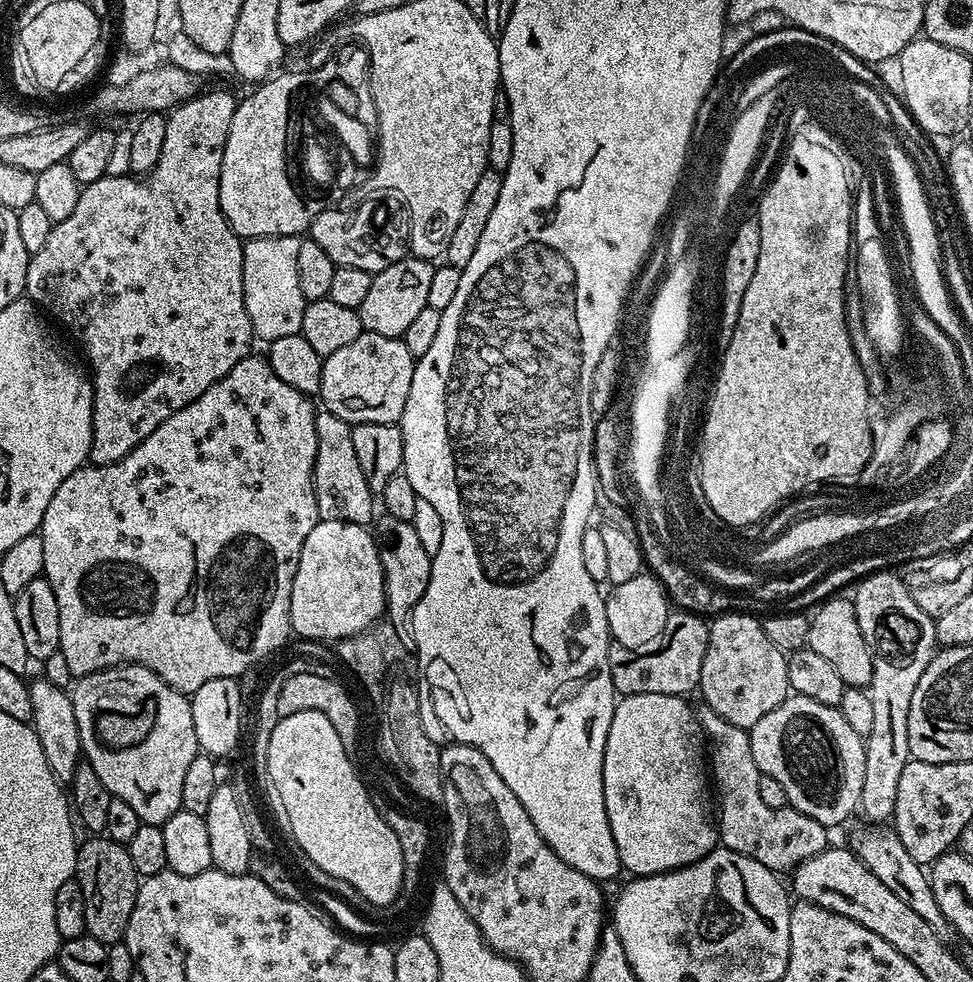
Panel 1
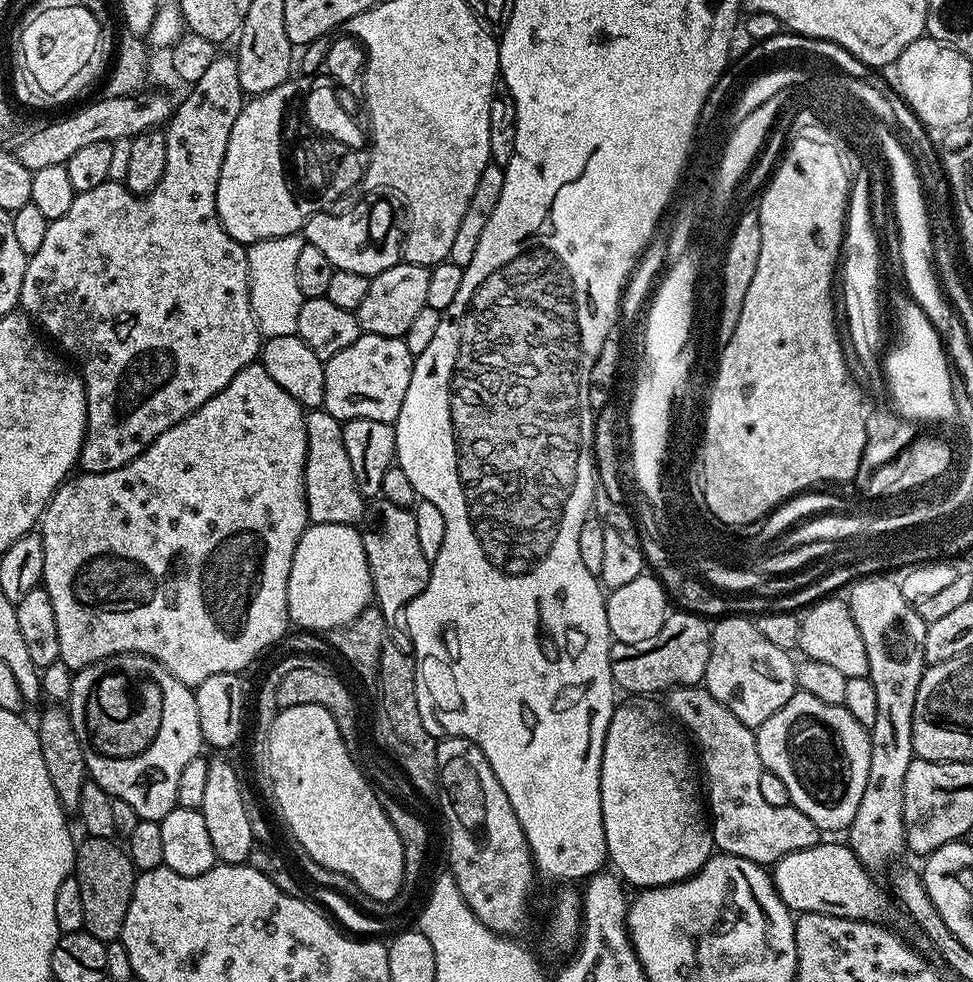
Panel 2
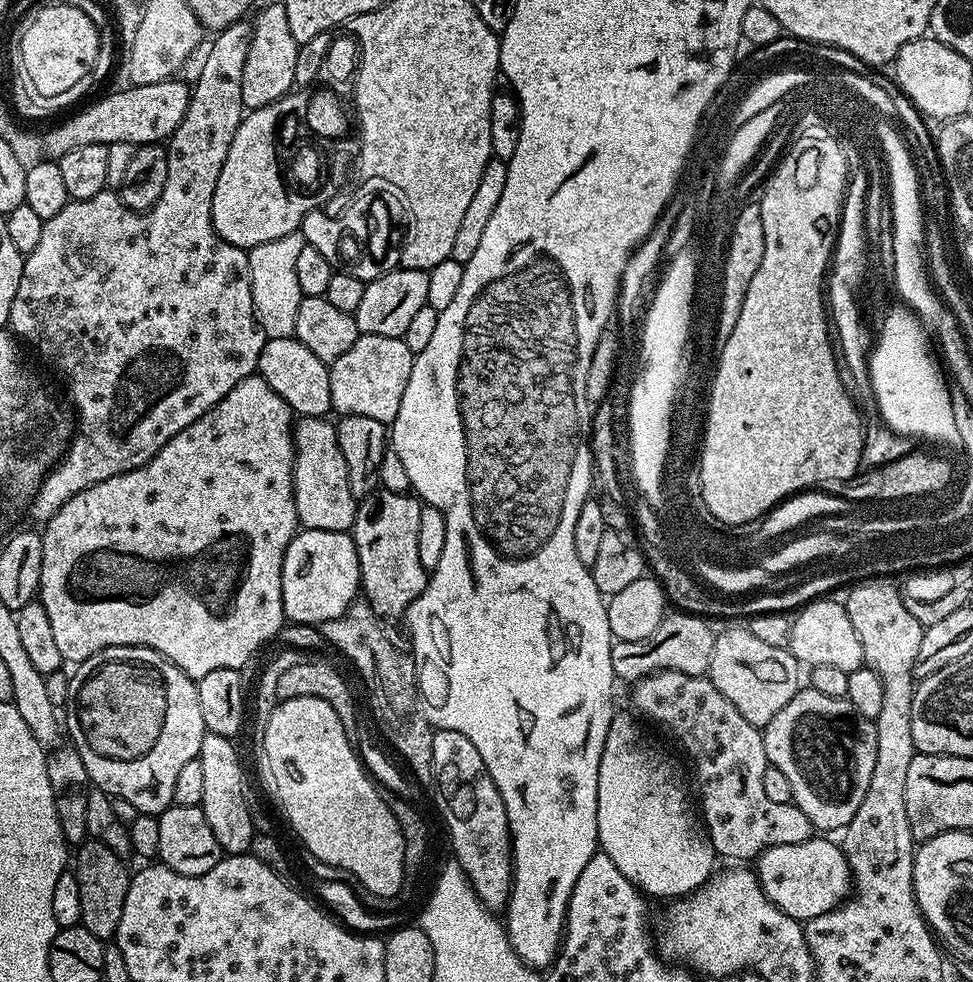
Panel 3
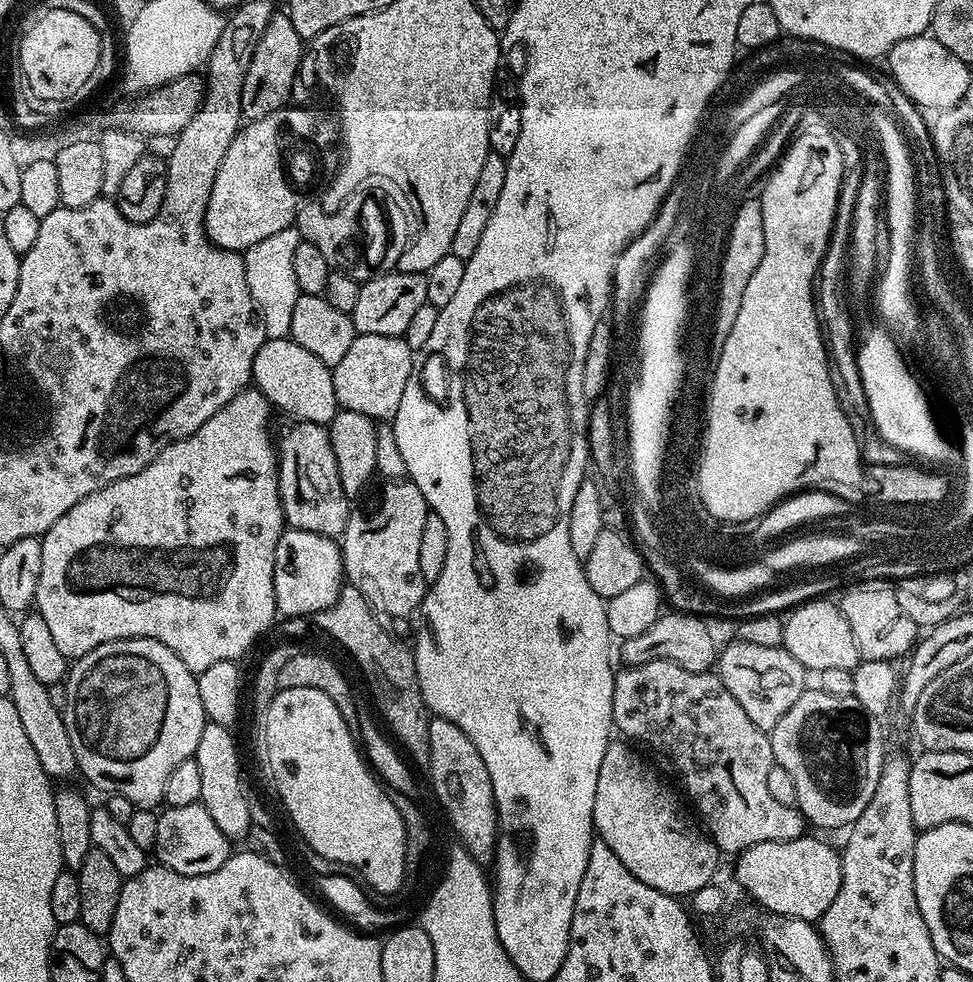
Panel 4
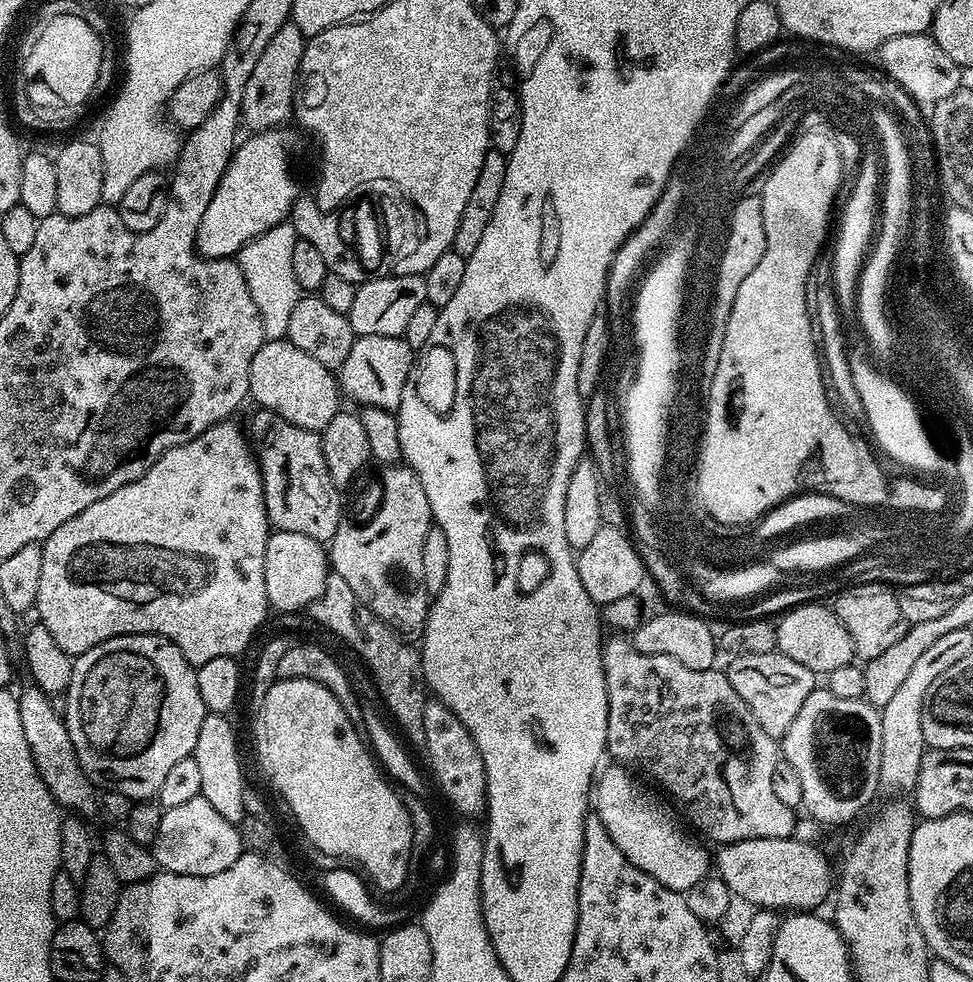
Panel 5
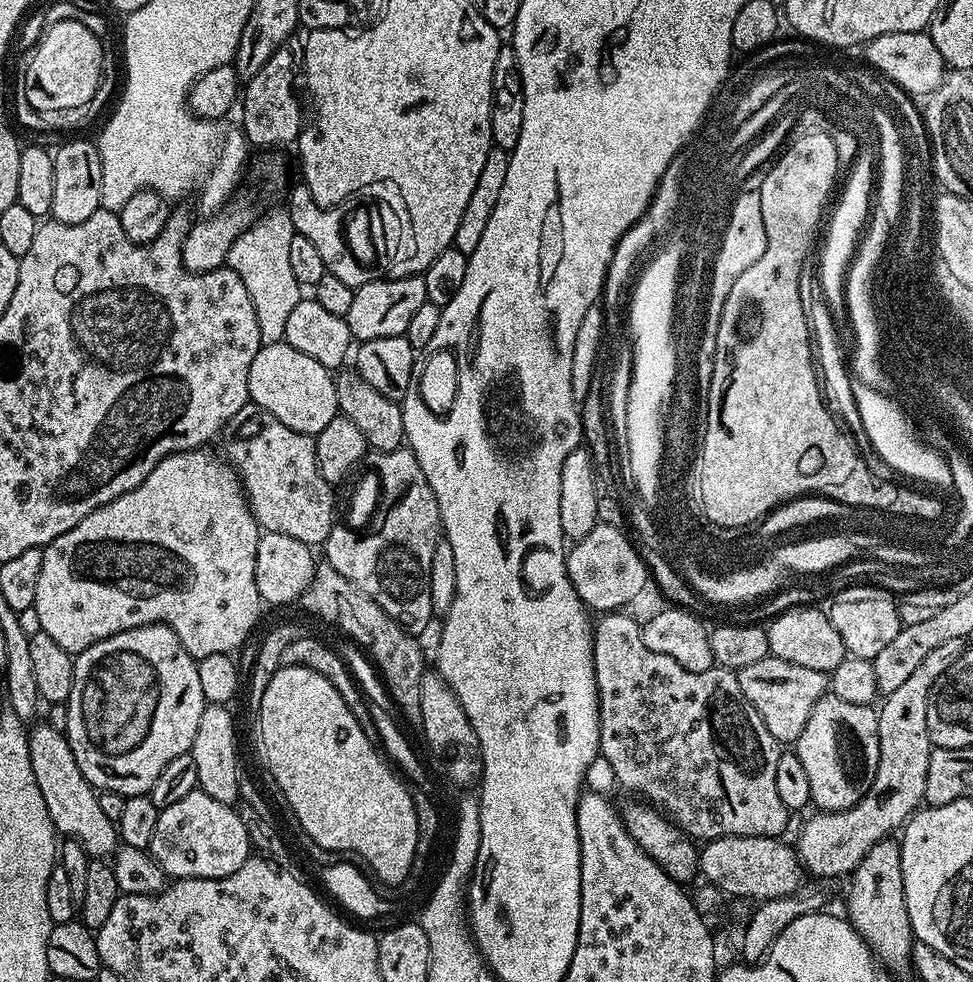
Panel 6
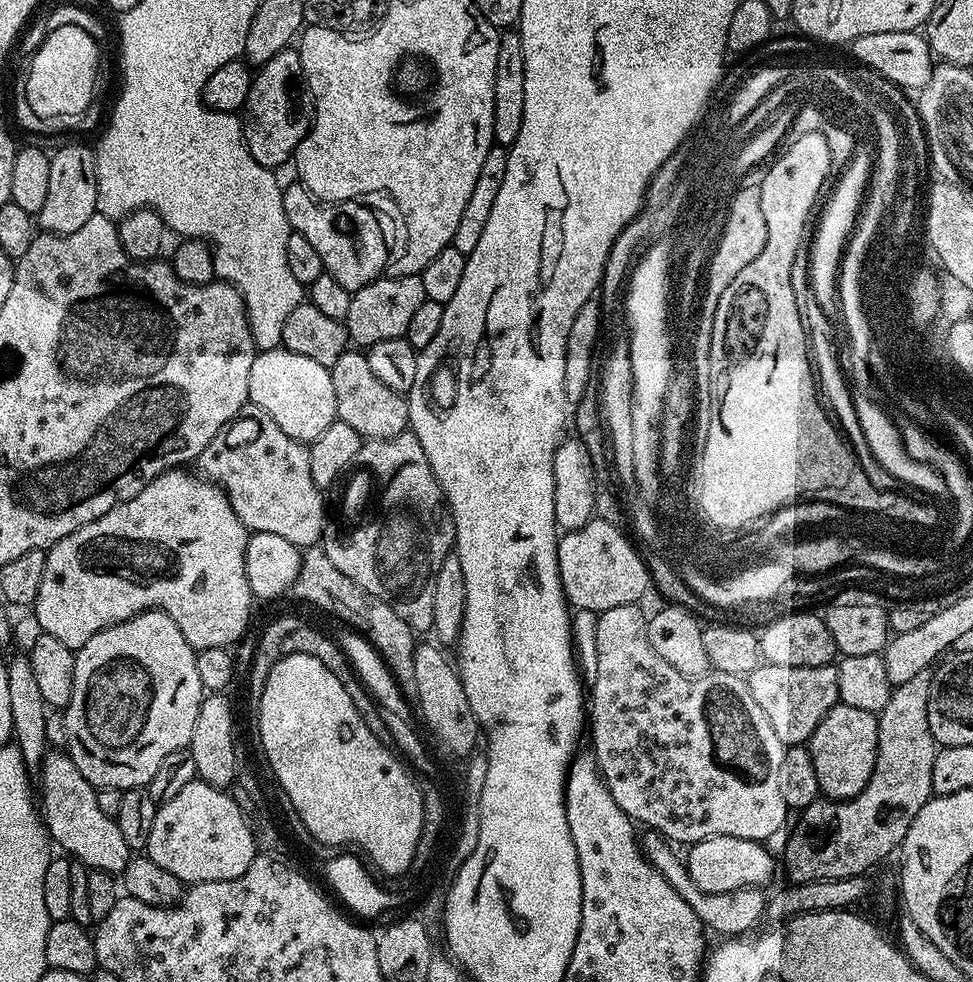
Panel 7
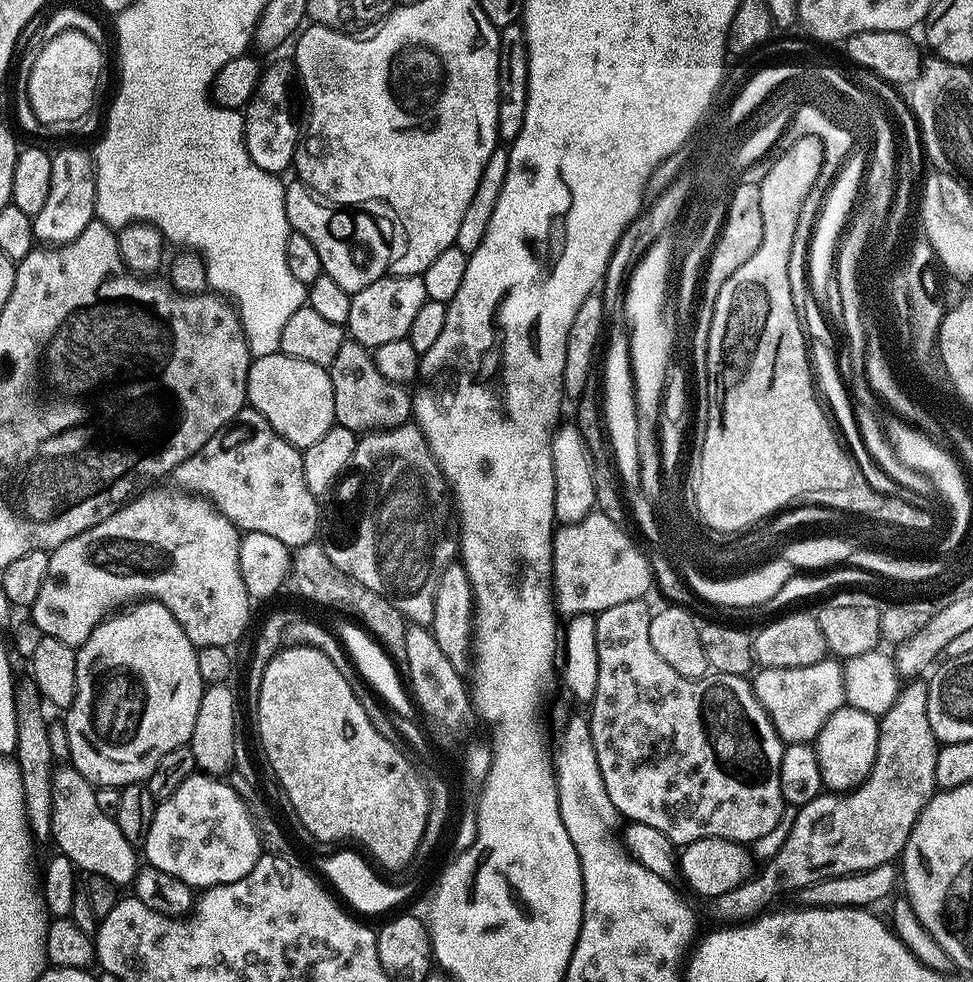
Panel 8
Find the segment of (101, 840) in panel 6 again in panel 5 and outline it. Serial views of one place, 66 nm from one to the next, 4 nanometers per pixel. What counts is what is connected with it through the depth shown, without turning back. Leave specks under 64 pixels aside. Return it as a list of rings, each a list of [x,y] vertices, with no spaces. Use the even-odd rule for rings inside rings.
[[[27,687],[19,689],[18,714],[22,717],[22,730],[26,733],[26,746],[30,746],[34,766],[61,809],[69,808],[72,811],[69,813],[88,818],[92,811],[97,811],[98,792],[88,775],[80,769],[78,754],[74,750],[74,742],[70,742],[64,717],[55,716],[49,697],[41,688]]]

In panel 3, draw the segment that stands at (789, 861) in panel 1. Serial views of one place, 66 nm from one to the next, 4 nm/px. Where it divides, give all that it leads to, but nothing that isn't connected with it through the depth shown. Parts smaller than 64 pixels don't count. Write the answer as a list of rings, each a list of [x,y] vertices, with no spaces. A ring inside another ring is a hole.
[[[659,671],[637,680],[630,690],[631,711],[665,728],[692,759],[700,779],[698,808],[717,857],[724,859],[725,856],[728,862],[752,862],[770,847],[802,843],[814,836],[810,818],[795,804],[766,798],[762,774],[766,774],[770,765],[763,731],[746,722],[746,718],[734,710],[734,702],[725,698],[712,680]]]

